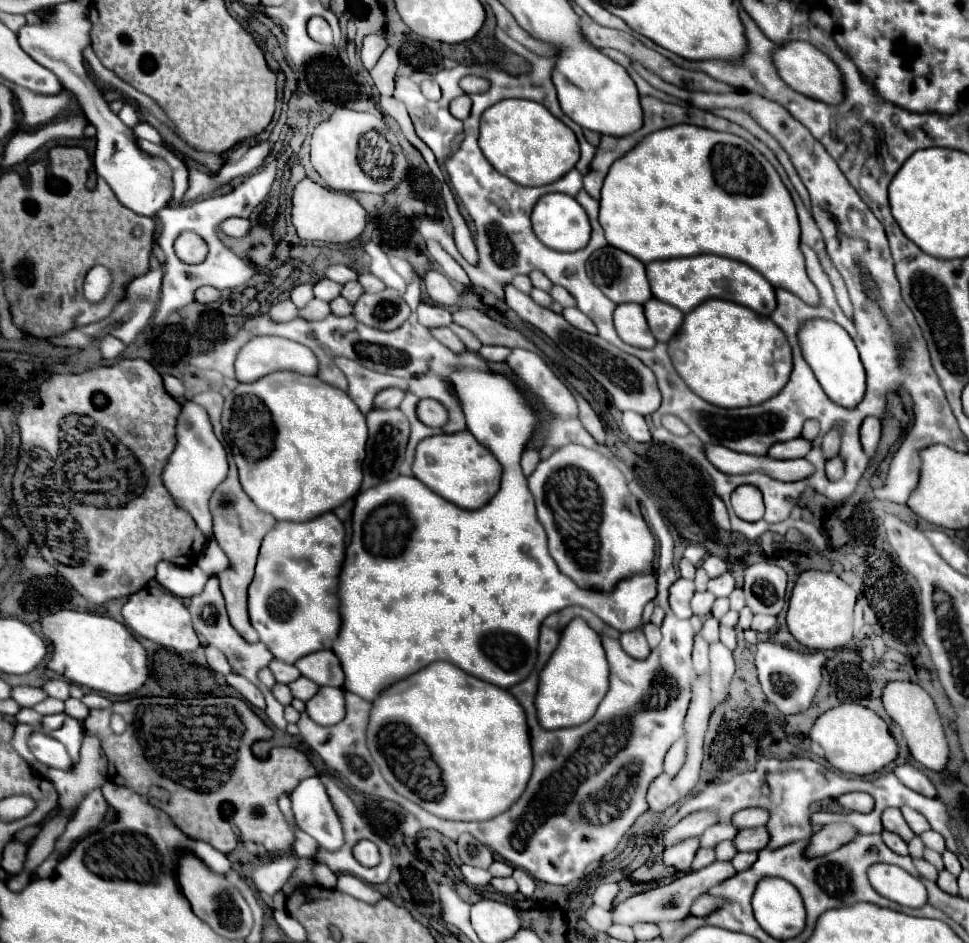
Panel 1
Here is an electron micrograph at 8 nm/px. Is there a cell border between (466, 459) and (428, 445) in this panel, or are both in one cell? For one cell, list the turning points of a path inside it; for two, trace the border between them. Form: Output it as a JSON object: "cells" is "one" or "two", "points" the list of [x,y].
{"cells":"one","points":[[446,456]]}

